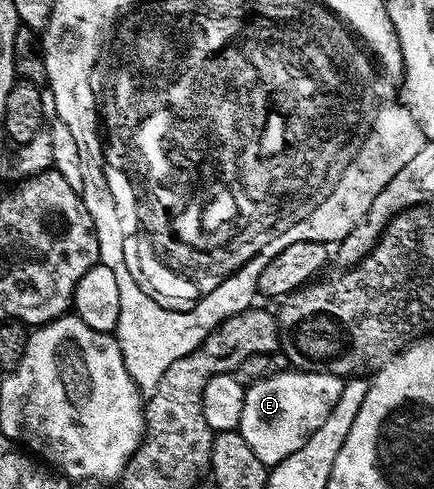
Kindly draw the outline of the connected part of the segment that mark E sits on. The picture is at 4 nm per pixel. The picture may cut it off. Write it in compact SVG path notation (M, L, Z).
M278 370L270 372L261 380L248 385L243 398L243 418L239 429L241 436L255 450L255 458L267 466L283 462L331 414L331 406L339 402L339 394L343 394L345 380L330 372L303 372L300 370Z

